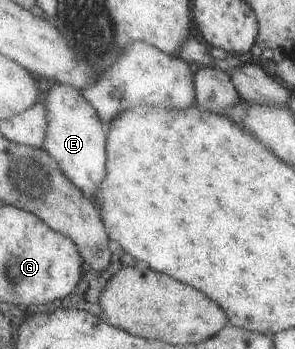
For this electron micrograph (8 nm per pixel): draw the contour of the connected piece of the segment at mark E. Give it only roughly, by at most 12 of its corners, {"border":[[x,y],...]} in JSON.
{"border":[[46,84],[44,149],[97,197],[107,125],[81,90]]}

